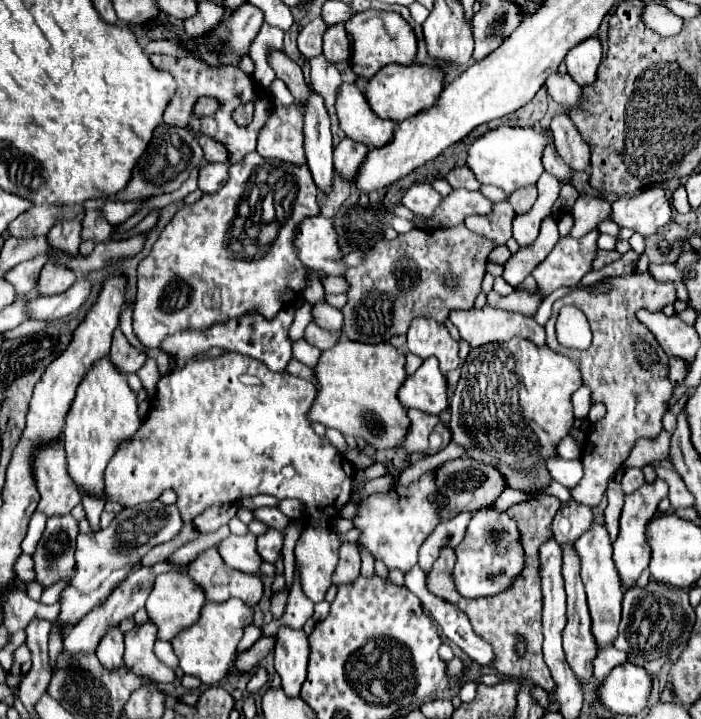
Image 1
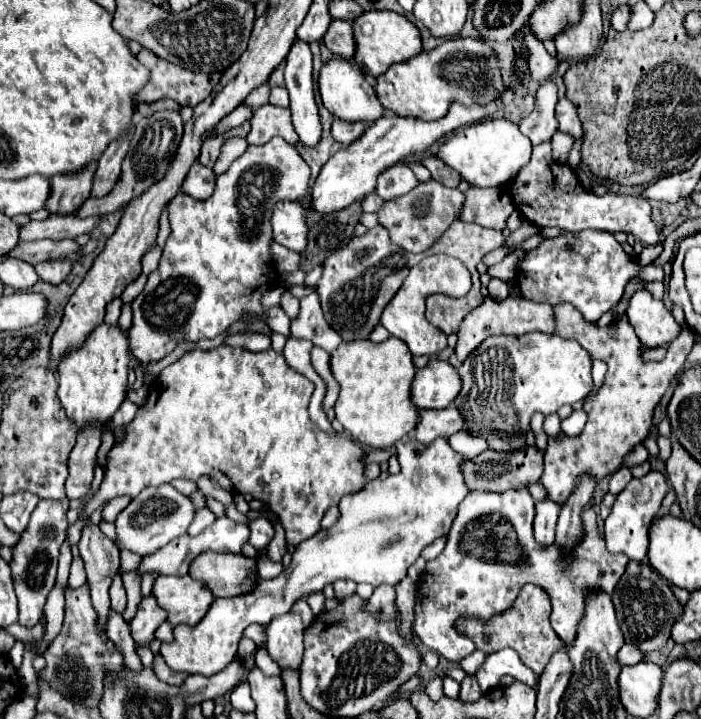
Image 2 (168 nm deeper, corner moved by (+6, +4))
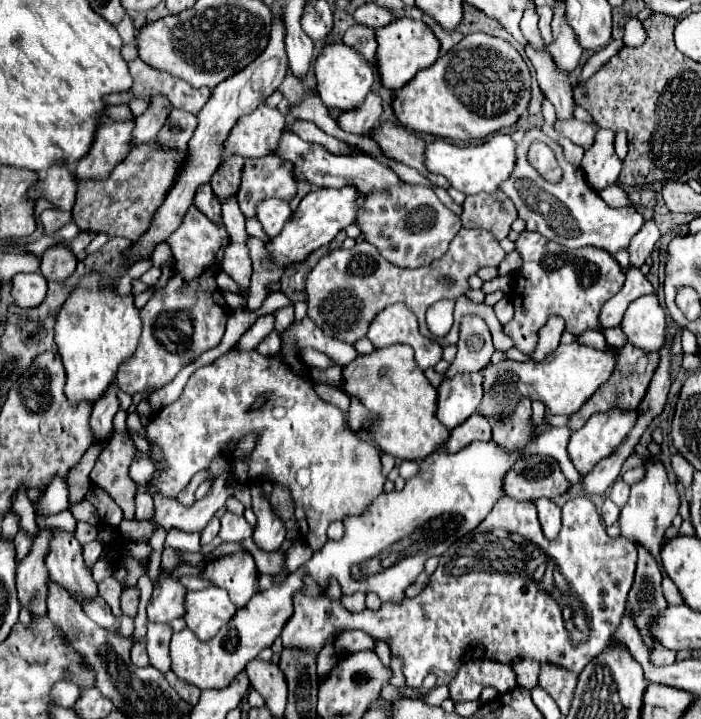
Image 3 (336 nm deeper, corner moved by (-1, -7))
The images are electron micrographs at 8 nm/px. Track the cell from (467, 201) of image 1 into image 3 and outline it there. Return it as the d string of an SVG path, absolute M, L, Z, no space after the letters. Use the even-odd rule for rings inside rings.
M405 181L401 185L395 185L385 191L373 191L373 193L359 191L355 223L361 227L361 235L365 237L365 241L375 245L379 249L379 253L397 267L423 267L423 265L433 263L435 259L445 255L451 239L461 229L461 219L439 201L439 197L435 195L435 191L431 187L411 185Z

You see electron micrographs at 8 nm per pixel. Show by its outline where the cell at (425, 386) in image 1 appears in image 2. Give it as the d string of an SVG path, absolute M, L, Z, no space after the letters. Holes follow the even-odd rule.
M430 358L430 362L420 368L412 382L412 402L418 408L448 408L460 392L458 370L440 358Z

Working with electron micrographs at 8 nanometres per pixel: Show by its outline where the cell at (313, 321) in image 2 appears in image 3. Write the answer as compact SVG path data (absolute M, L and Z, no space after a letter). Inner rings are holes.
M311 319L293 323L283 339L285 347L273 357L263 357L257 351L231 349L211 365L199 367L189 377L181 397L149 421L147 435L161 445L167 459L167 475L159 479L155 471L151 485L157 485L165 497L177 497L197 471L223 455L221 447L225 443L231 439L237 443L243 435L257 433L259 441L249 457L249 477L255 481L277 481L289 487L297 509L299 531L307 545L319 551L327 541L329 523L343 521L347 515L361 515L383 493L381 451L349 429L339 407L315 395L299 357L299 349L313 347L344 367L357 357L353 345L327 339ZM261 393L269 395L267 403L257 411L247 411ZM301 467L313 469L309 489L299 487L295 481Z

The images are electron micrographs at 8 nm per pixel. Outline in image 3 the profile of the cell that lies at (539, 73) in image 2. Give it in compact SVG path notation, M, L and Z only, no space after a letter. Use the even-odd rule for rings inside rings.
M529 3L529 5L525 7L525 11L523 11L523 19L521 19L521 25L519 25L519 27L521 27L521 33L525 35L525 39L527 39L529 43L535 43L535 47L543 47L543 49L545 49L543 39L541 39L539 29L537 29L539 15L537 15L535 9L537 9L535 3Z

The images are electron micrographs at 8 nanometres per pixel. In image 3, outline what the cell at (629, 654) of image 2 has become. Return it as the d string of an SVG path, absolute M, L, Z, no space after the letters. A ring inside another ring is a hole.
M655 647L653 653L651 653L651 657L653 657L655 663L659 663L659 665L669 665L669 663L675 661L677 653L675 653L675 651L669 651L669 649L663 649L663 647Z

